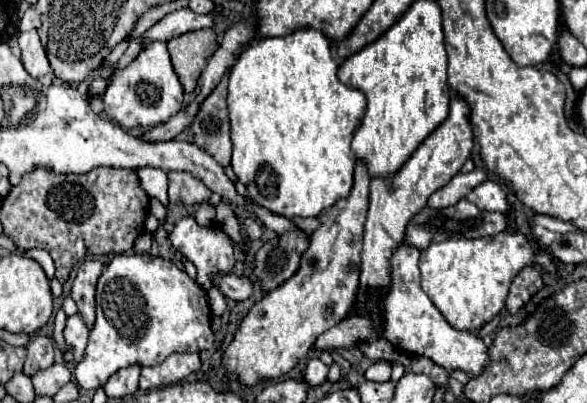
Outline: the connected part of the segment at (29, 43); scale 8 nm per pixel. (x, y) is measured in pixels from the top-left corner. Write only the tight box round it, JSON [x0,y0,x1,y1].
[20,30,54,86]

